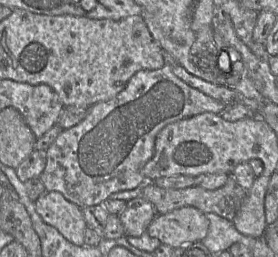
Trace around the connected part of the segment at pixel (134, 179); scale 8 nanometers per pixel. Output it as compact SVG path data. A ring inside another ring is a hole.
M165 64L162 68L156 70L140 70L130 78L126 87L115 97L110 100L98 102L92 105L86 117L80 123L68 129L64 129L62 133L58 135L55 141L46 150L46 166L39 178L43 182L48 192L58 191L62 193L67 200L77 204L79 207L102 204L103 201L106 200L112 193L123 190L131 190L137 188L138 186L142 186L146 182L146 179L142 174L142 169L154 154L156 136L166 125L204 112L220 114L225 108L228 107L228 105L233 104L226 104L216 100L200 90L189 86L173 73L171 64Z

